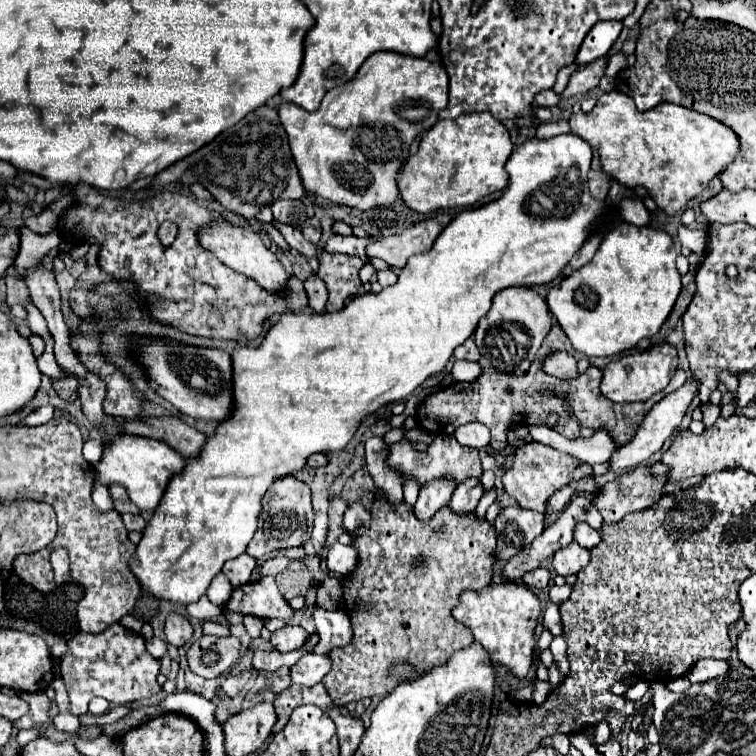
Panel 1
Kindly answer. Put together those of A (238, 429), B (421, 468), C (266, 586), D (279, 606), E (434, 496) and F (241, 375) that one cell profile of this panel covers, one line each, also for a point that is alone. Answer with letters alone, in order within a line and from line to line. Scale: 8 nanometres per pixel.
A F
B
C D
E

